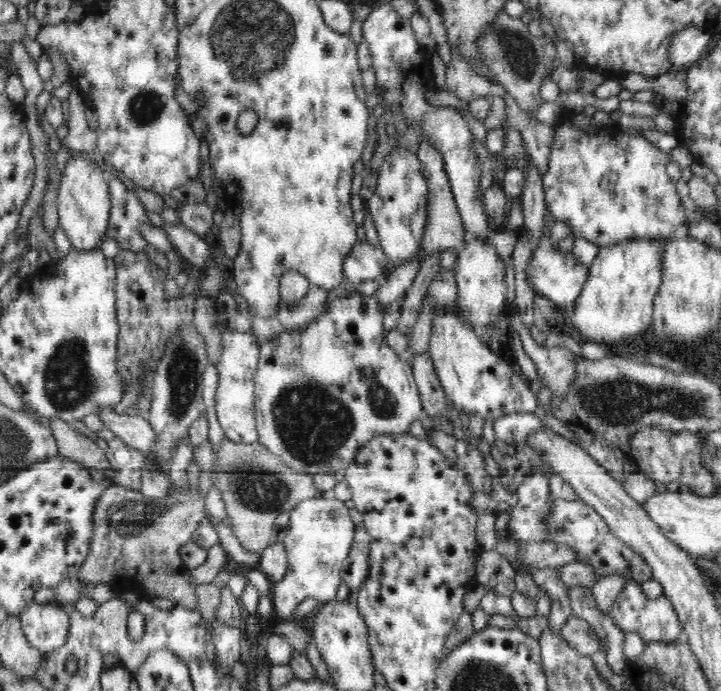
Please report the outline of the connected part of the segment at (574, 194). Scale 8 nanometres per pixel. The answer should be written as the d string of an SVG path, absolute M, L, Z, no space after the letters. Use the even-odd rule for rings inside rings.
M565 109L561 119L553 122L553 127L555 135L550 145L548 170L543 178L545 207L554 223L564 222L571 228L571 236L589 240L599 247L628 239L660 237L668 241L676 227L685 227L692 219L702 215L700 211L692 213L692 216L686 212L676 192L676 184L666 171L669 152L658 149L642 133L634 135L609 127L590 135L574 125Z

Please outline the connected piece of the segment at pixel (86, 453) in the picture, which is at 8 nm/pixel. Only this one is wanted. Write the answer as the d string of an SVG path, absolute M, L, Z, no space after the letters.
M59 418L47 419L51 422L50 429L58 443L58 453L64 455L68 461L103 472L109 468L105 450L98 447L92 439L82 435L66 421Z

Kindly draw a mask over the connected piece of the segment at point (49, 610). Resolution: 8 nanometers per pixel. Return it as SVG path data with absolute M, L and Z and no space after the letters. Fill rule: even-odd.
M32 603L19 616L22 630L43 656L64 646L69 635L70 613L64 605Z

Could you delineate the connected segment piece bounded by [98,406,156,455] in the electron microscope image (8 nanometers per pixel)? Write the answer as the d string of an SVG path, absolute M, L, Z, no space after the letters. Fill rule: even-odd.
M108 406L100 408L98 416L103 421L104 426L128 446L147 455L156 446L156 431L150 422L142 416L131 416L125 412L118 414L112 407Z

